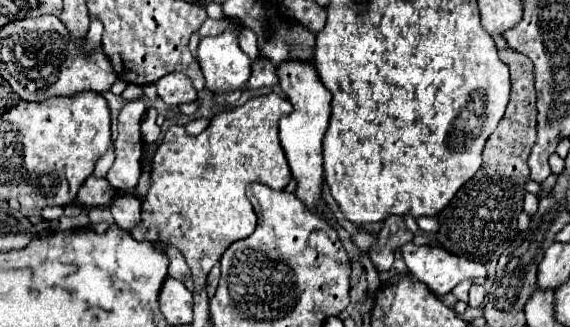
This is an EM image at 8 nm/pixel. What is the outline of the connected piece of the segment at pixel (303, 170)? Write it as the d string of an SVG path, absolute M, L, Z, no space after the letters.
M285 60L277 66L279 86L293 104L293 112L279 120L279 138L287 154L293 178L297 180L297 196L307 202L309 208L323 206L321 182L323 182L323 148L321 140L331 116L331 92L319 80L313 60Z

